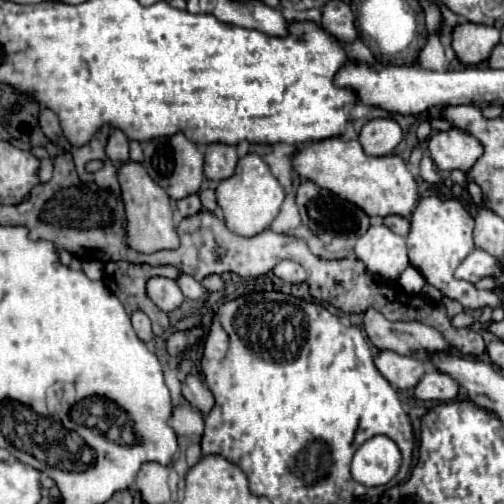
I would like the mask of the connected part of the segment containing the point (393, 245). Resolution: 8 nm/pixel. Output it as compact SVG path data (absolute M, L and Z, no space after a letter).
M385 225L369 227L369 231L357 239L355 255L381 279L397 279L409 265L405 239Z

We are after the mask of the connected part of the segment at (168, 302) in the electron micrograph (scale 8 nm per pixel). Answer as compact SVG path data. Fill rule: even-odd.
M161 277L149 279L147 295L165 313L175 311L185 301L185 297L183 297L181 289L177 287L177 283L173 279L161 279Z

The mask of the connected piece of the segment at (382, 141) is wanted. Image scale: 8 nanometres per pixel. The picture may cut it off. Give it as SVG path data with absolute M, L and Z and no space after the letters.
M393 117L371 119L359 133L359 143L367 155L389 155L403 139L403 131Z

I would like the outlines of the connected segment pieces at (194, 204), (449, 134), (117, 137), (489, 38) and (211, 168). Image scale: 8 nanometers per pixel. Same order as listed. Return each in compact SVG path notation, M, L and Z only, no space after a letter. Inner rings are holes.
M189 195L181 201L177 201L177 209L179 209L181 217L191 217L191 215L199 213L203 207L201 207L201 201L199 201L199 195Z
M451 127L429 137L429 153L441 171L469 171L473 163L483 155L483 145L471 133Z
M115 129L109 137L109 143L105 147L107 155L111 161L117 161L117 163L129 163L129 139L125 137L123 131Z
M463 23L453 29L451 47L463 65L479 65L487 61L495 45L499 45L499 31L495 27Z
M211 143L205 151L205 175L213 181L223 181L233 175L237 165L237 151L225 143Z

